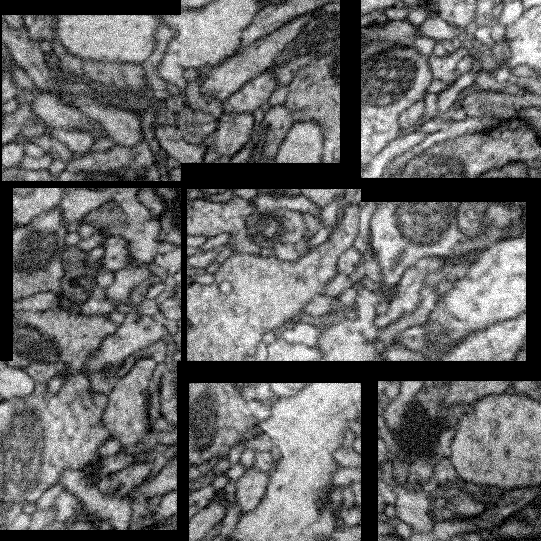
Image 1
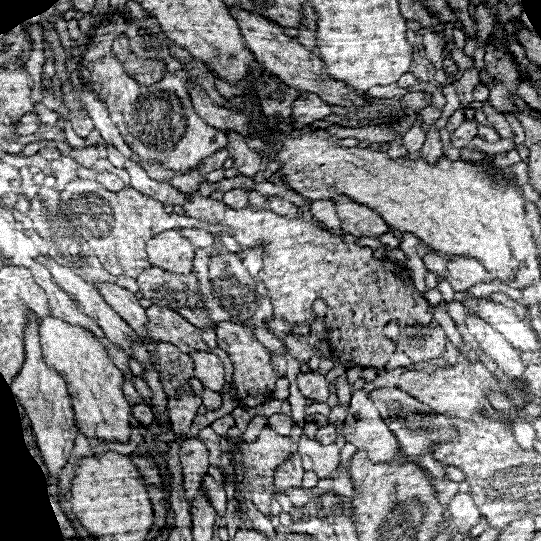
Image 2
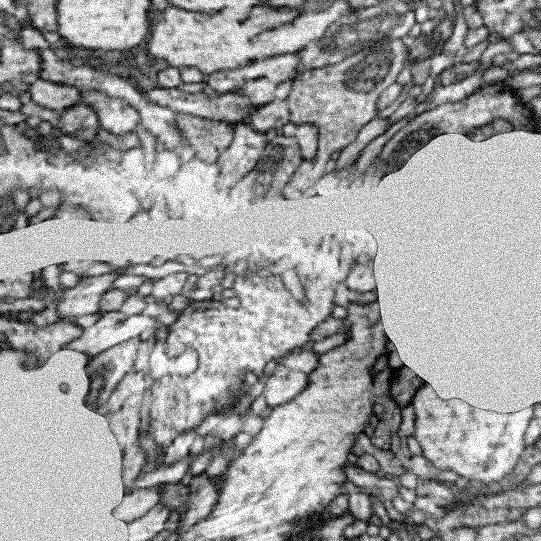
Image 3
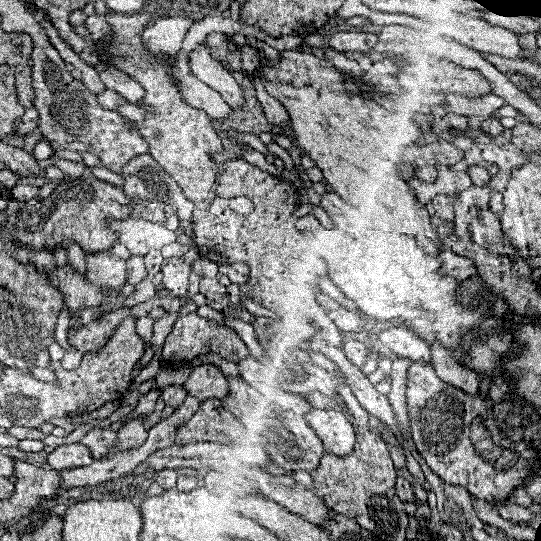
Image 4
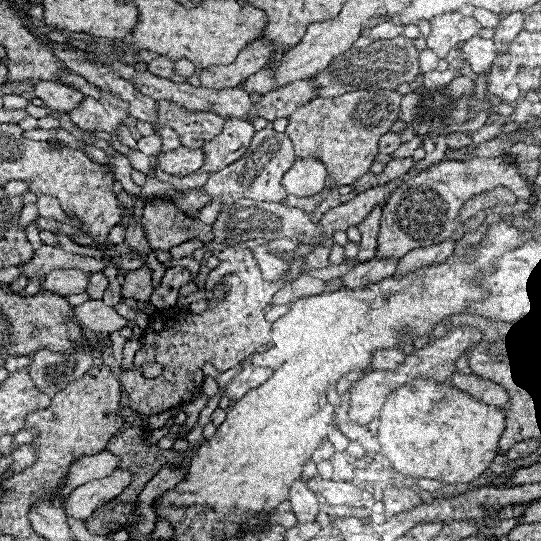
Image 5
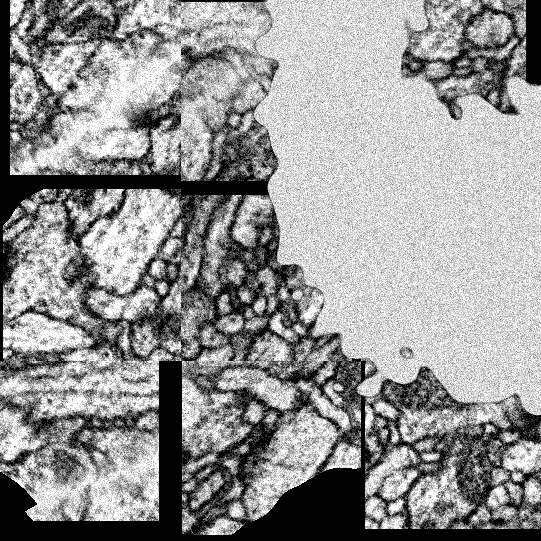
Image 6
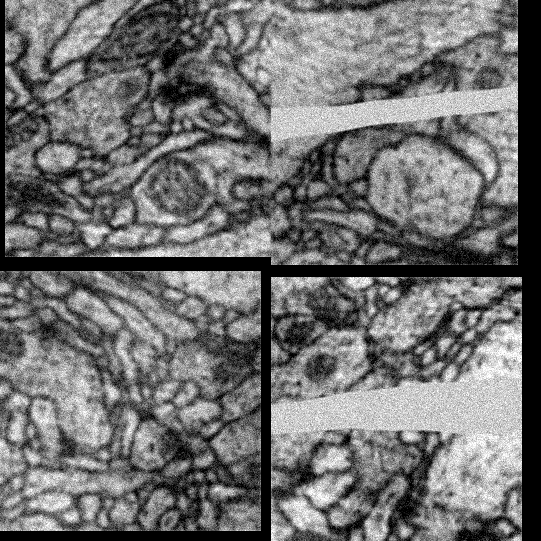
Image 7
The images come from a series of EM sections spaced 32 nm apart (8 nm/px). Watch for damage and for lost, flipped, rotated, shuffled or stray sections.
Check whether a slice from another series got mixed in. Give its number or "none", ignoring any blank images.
none

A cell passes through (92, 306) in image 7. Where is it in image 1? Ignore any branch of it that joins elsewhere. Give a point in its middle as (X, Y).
(80, 144)

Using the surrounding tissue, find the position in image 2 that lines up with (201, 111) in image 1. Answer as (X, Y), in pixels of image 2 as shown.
(159, 358)

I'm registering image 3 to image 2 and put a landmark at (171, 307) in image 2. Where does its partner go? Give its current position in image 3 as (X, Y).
(259, 164)

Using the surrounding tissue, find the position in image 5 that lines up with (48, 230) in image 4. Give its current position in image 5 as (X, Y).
(3, 298)

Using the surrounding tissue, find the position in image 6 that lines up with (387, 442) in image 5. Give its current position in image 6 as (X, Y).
(204, 134)

